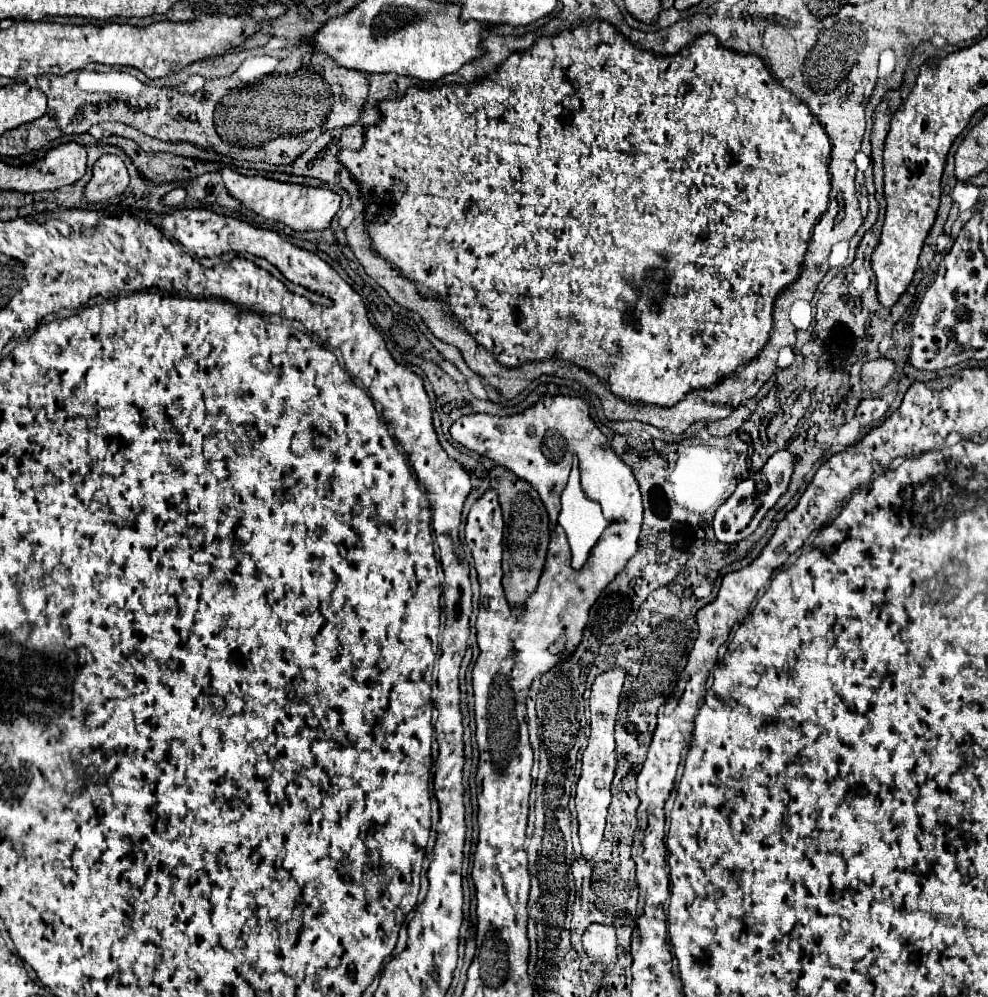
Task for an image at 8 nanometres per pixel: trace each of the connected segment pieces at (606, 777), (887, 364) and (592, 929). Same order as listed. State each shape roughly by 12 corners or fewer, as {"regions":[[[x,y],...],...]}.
{"regions":[[[626,671],[592,683],[592,733],[576,787],[582,853],[596,855],[616,769]],[[874,359],[862,365],[860,379],[880,391],[894,373],[890,359]],[[590,925],[582,937],[588,955],[604,971],[616,963],[612,925]]]}

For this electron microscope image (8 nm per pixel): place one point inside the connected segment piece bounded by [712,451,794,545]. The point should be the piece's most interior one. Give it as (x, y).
(741, 513)

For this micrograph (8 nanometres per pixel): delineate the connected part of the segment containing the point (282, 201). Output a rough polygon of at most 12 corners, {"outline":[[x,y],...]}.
{"outline":[[222,169],[250,211],[296,231],[328,229],[330,189]]}

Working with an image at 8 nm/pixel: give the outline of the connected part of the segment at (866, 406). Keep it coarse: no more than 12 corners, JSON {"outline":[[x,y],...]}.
{"outline":[[864,399],[858,405],[856,419],[870,425],[886,413],[888,403]]}

